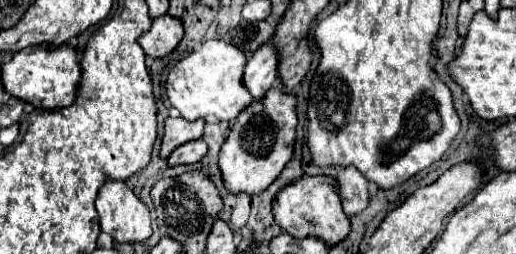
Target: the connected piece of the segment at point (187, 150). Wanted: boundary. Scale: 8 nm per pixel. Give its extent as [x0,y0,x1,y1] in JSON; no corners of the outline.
[168,139,208,165]

